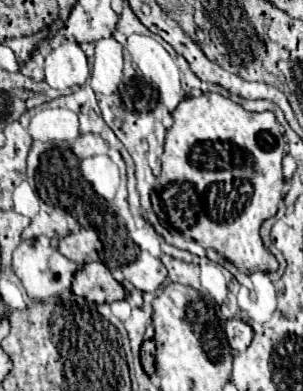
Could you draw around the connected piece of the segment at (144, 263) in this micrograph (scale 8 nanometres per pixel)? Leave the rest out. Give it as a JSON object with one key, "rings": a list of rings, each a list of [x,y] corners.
{"rings":[[[140,252],[134,262],[122,266],[122,274],[138,290],[156,292],[160,288],[160,284],[164,282],[168,272],[158,258],[150,256],[148,252]]]}

